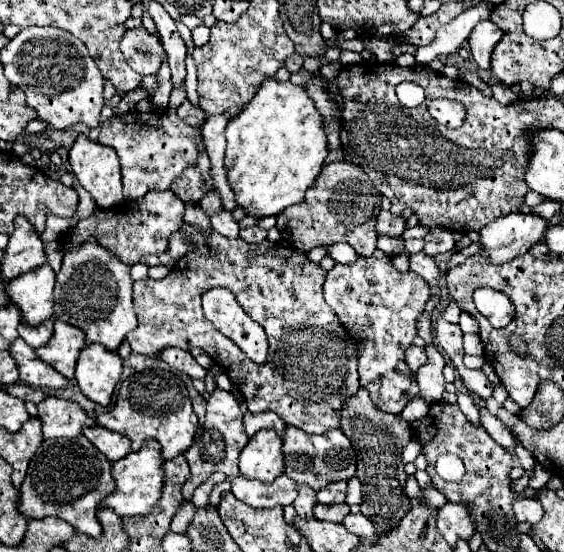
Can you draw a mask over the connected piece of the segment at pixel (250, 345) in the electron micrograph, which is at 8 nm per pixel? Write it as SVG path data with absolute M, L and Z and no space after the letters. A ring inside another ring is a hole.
M213 288L203 296L203 310L215 328L233 340L255 364L267 362L267 336L263 328L239 308L231 292Z

